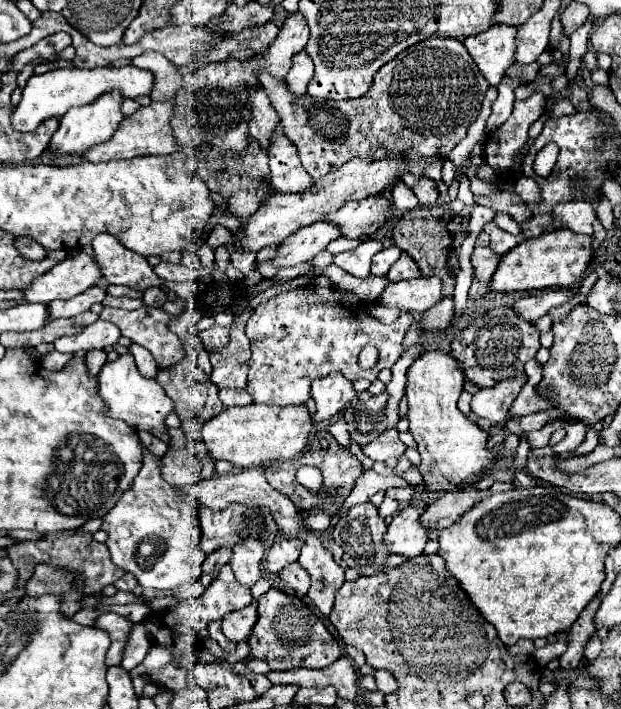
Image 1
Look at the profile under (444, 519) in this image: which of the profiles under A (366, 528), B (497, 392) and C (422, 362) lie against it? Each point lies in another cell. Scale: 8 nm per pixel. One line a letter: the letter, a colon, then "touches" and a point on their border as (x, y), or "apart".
A: apart
B: apart
C: touches (458, 488)

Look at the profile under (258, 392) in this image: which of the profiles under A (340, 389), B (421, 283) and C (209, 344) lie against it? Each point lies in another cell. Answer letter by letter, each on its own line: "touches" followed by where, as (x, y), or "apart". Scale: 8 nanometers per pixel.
A: touches (326, 375)
B: touches (410, 311)
C: apart

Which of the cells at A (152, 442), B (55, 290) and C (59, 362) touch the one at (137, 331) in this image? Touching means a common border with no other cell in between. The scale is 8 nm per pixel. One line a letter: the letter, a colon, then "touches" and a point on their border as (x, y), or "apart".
A: apart
B: apart
C: apart

